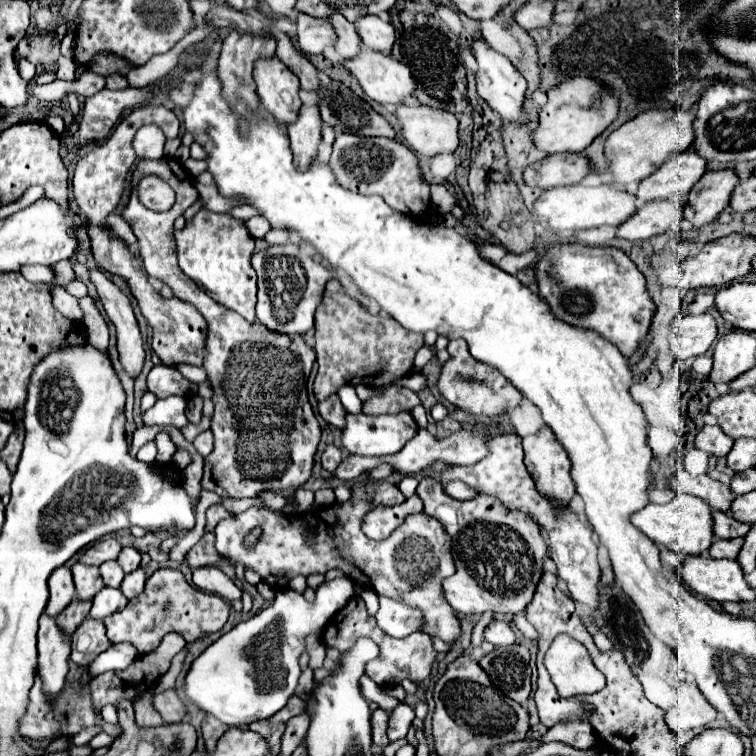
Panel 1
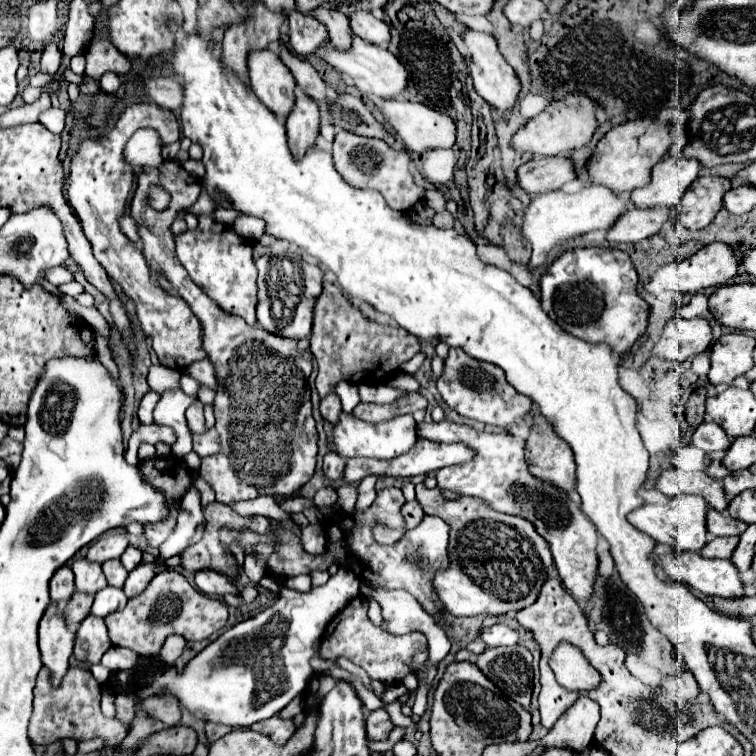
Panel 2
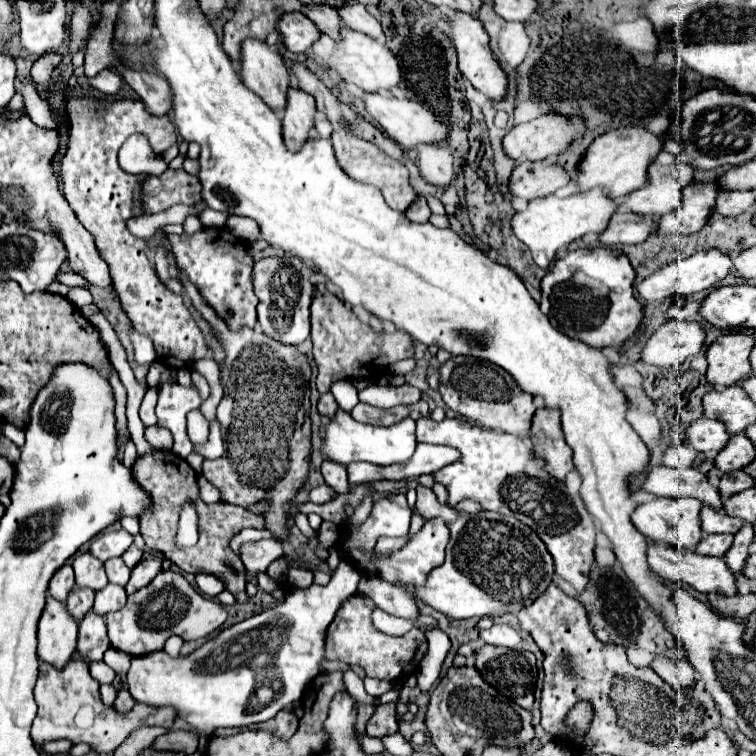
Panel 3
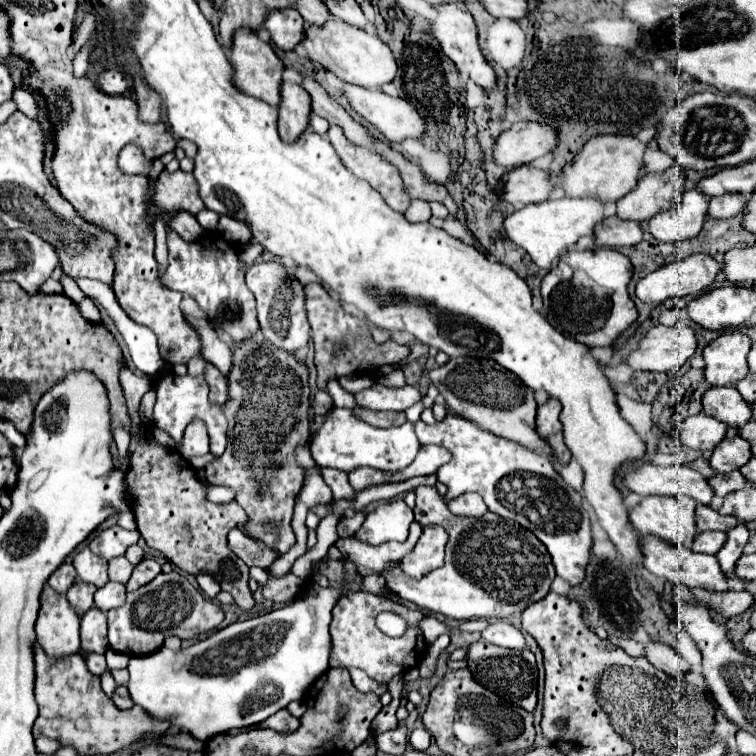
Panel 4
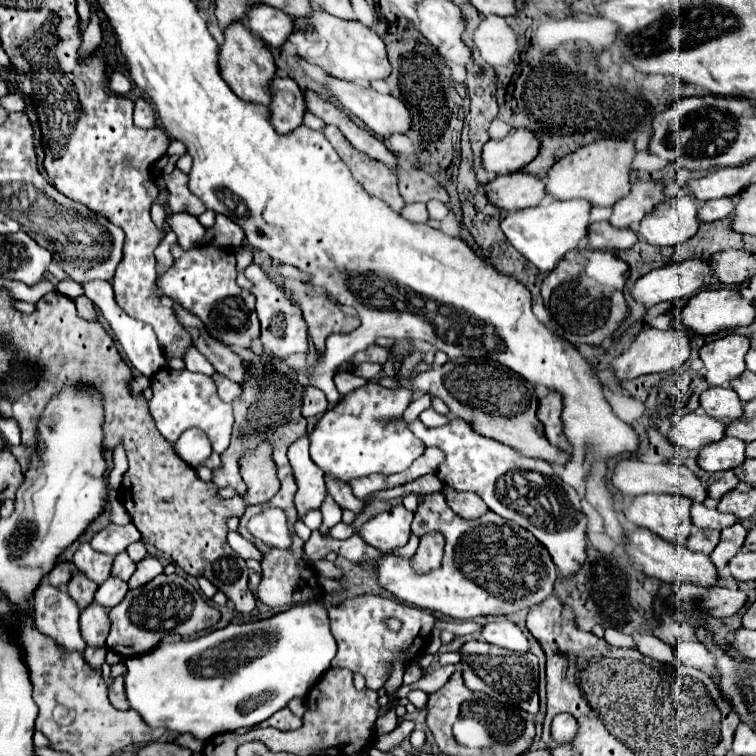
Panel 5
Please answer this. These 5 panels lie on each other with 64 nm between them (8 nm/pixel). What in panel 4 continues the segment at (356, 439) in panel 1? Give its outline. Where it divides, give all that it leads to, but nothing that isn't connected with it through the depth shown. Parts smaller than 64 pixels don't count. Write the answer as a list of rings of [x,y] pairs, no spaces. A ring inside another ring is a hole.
[[[332,408],[326,414],[326,420],[320,426],[320,430],[314,434],[310,442],[310,452],[312,452],[314,462],[320,468],[336,468],[346,474],[362,466],[376,468],[382,472],[396,472],[396,470],[406,468],[416,458],[420,446],[422,444],[418,442],[412,424],[376,428],[372,424],[362,422],[354,414],[354,408]]]

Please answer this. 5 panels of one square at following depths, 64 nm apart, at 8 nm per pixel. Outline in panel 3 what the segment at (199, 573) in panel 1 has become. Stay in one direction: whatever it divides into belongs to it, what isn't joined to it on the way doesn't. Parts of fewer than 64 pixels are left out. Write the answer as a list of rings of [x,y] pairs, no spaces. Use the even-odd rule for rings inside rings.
[[[196,574],[196,584],[210,598],[216,598],[224,590],[224,582],[212,574]]]

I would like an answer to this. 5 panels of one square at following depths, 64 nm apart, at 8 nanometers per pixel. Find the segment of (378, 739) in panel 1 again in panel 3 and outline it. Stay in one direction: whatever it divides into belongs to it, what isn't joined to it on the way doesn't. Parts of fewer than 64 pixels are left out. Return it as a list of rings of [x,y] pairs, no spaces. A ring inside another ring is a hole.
[[[390,702],[386,706],[378,706],[376,714],[366,726],[366,734],[374,738],[382,738],[386,734],[398,732],[398,720],[396,720],[396,702]]]

